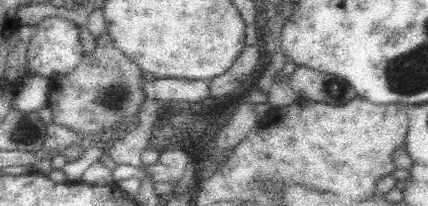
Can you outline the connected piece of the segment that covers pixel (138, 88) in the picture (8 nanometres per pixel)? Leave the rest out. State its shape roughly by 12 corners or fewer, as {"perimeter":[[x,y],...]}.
{"perimeter":[[108,32],[51,79],[56,125],[88,135],[133,126],[142,69]]}

